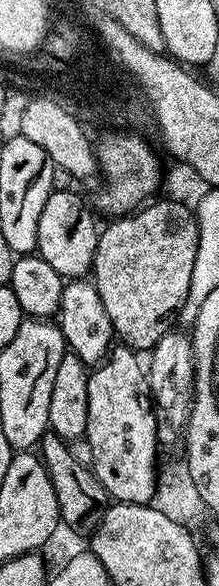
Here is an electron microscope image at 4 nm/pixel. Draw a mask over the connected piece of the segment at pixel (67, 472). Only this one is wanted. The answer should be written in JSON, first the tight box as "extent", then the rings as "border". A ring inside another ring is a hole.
{"extent":[37,432,109,536],"border":[[[54,432],[43,435],[37,447],[37,453],[43,459],[43,467],[49,472],[53,492],[59,505],[59,520],[64,527],[68,526],[75,534],[90,536],[101,524],[109,505],[107,489],[97,480],[91,466],[80,464],[73,456],[70,445]]]}

